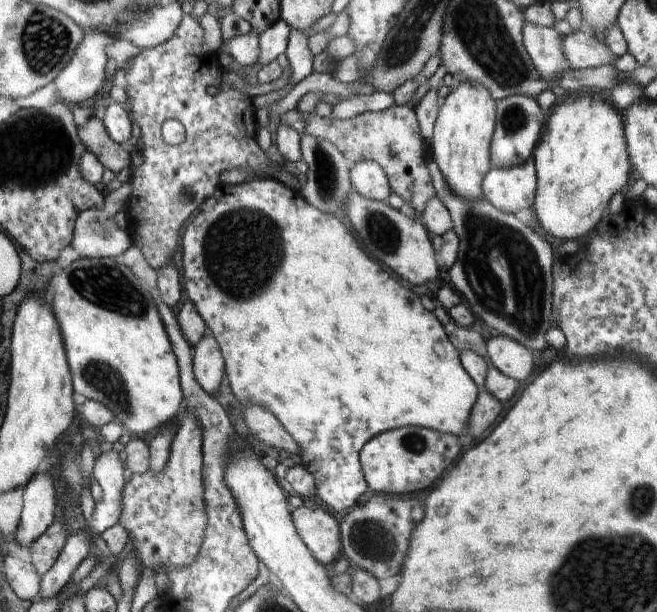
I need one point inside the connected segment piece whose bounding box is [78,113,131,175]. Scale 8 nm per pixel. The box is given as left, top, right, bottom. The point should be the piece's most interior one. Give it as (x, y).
(115, 157)

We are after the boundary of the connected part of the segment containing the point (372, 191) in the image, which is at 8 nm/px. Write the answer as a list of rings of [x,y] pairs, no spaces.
[[[356,160],[350,166],[350,178],[355,192],[364,198],[388,203],[392,194],[382,167],[372,160]]]

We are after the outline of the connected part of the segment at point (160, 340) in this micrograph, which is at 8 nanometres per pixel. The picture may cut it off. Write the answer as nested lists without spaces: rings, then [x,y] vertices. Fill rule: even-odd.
[[[79,257],[53,276],[46,294],[58,320],[74,393],[110,408],[125,430],[149,438],[179,417],[184,401],[172,352],[152,289],[113,258]]]

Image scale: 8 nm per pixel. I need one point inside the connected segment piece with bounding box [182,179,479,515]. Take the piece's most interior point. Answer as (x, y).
(364, 358)

